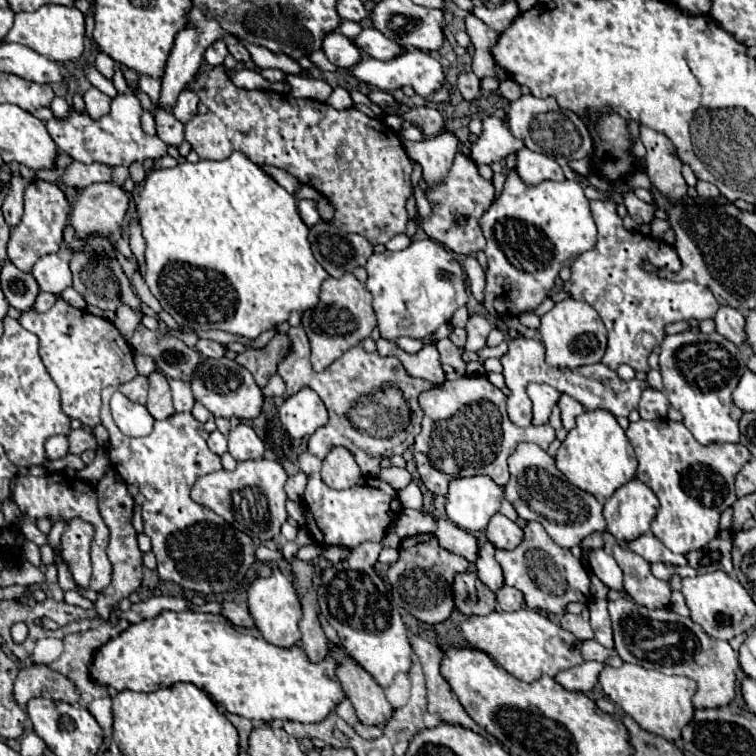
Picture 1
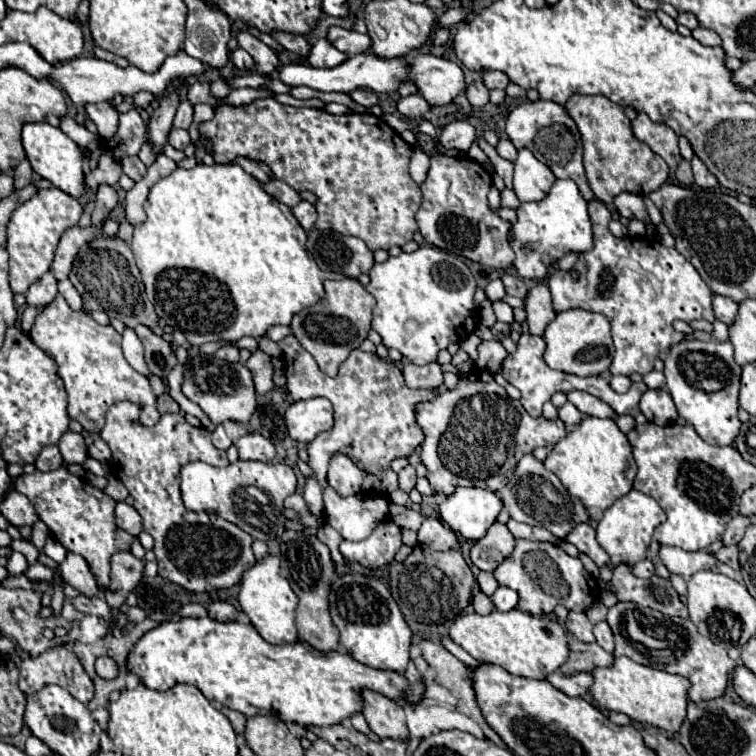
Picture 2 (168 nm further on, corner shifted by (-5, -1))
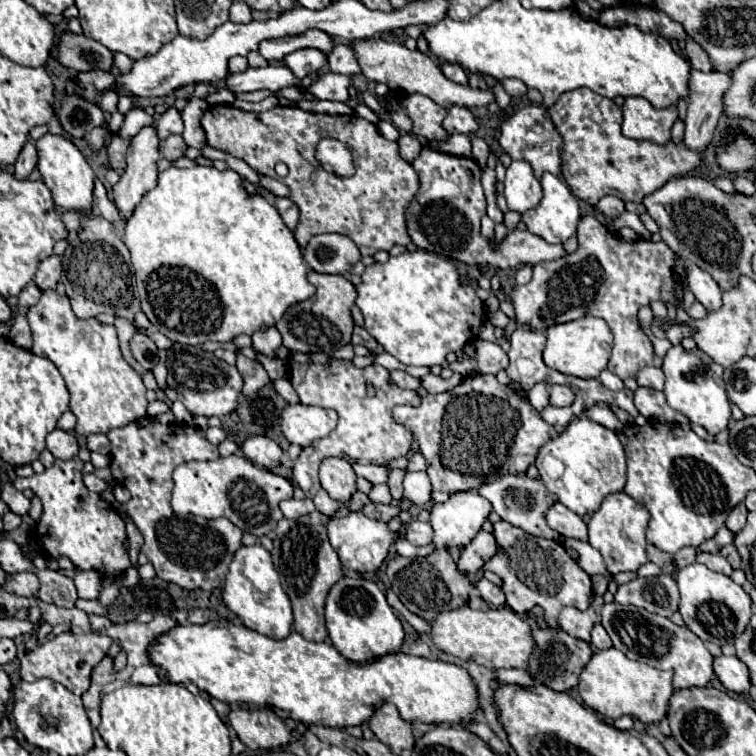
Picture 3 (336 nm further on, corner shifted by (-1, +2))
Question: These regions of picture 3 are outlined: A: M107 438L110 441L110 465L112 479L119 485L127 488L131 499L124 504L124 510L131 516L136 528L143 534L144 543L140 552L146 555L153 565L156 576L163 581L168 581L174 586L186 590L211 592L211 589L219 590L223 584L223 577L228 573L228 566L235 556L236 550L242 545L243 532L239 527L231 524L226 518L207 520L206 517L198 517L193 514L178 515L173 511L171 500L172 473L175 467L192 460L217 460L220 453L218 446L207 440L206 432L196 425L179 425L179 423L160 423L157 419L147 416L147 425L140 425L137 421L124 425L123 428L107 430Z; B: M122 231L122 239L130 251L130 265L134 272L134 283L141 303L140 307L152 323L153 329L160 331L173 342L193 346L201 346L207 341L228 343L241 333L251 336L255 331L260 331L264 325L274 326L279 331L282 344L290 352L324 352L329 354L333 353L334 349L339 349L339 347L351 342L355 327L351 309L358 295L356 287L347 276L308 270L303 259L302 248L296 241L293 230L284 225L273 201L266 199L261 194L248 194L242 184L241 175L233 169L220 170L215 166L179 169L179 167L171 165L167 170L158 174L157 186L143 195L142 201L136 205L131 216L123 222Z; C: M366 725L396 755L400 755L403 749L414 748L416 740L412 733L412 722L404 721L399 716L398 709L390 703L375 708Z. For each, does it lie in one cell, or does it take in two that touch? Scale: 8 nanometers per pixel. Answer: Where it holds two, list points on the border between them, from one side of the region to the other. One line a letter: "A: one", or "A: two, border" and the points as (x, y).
A: one
B: two, border (308, 270), (307, 279), (315, 288), (314, 294), (305, 300), (292, 304), (274, 326)
C: one

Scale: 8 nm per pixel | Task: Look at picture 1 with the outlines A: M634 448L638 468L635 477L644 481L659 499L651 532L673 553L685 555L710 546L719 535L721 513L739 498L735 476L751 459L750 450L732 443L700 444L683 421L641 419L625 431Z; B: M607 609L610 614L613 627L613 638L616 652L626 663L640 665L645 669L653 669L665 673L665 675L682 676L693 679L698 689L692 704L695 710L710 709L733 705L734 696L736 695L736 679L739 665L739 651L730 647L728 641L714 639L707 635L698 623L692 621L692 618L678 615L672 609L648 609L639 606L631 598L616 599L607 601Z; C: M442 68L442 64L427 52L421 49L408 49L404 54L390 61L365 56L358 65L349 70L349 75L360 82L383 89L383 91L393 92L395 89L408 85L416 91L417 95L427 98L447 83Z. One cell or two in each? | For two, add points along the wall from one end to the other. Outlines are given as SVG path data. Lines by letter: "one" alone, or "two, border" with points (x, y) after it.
A: one
B: one
C: one

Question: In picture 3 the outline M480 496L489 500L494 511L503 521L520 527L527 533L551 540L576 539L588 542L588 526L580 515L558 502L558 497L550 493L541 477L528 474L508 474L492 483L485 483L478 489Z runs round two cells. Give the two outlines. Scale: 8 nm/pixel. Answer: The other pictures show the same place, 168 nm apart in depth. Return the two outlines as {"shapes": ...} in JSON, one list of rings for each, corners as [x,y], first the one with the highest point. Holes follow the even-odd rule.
{"shapes":[[[[528,474],[503,475],[498,481],[485,483],[479,487],[478,493],[489,500],[492,511],[499,515],[503,521],[507,521],[508,524],[520,527],[520,529],[536,537],[561,540],[559,533],[549,527],[546,519],[548,508],[554,502],[558,502],[558,497],[549,492],[541,477],[530,477]]],[[[554,502],[548,508],[547,524],[559,533],[561,540],[576,539],[588,542],[588,526],[580,515],[573,513],[565,505]]]]}

